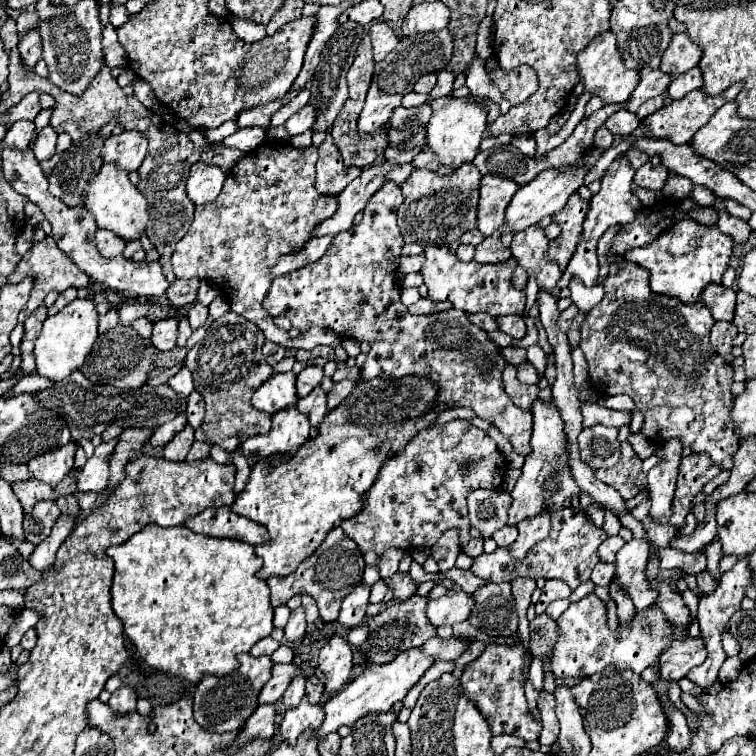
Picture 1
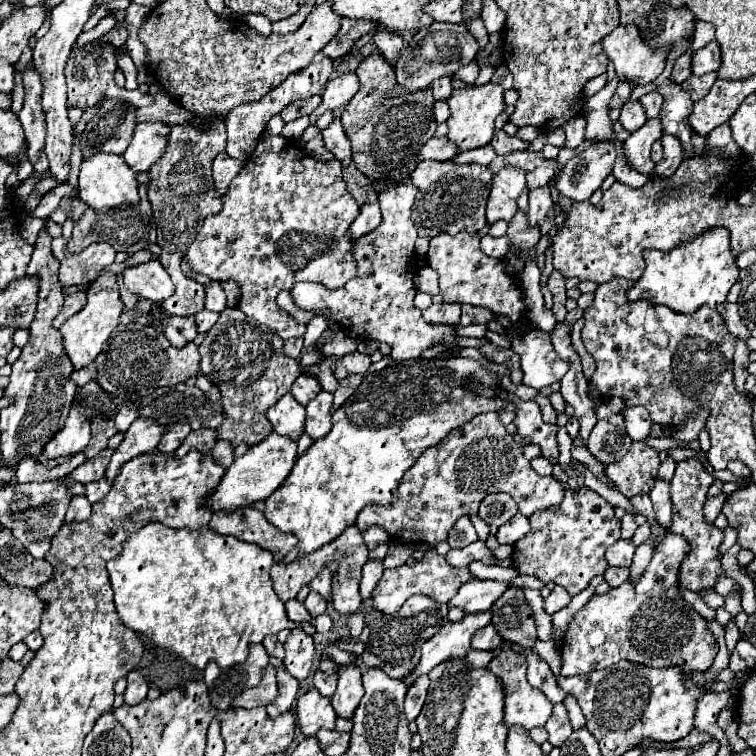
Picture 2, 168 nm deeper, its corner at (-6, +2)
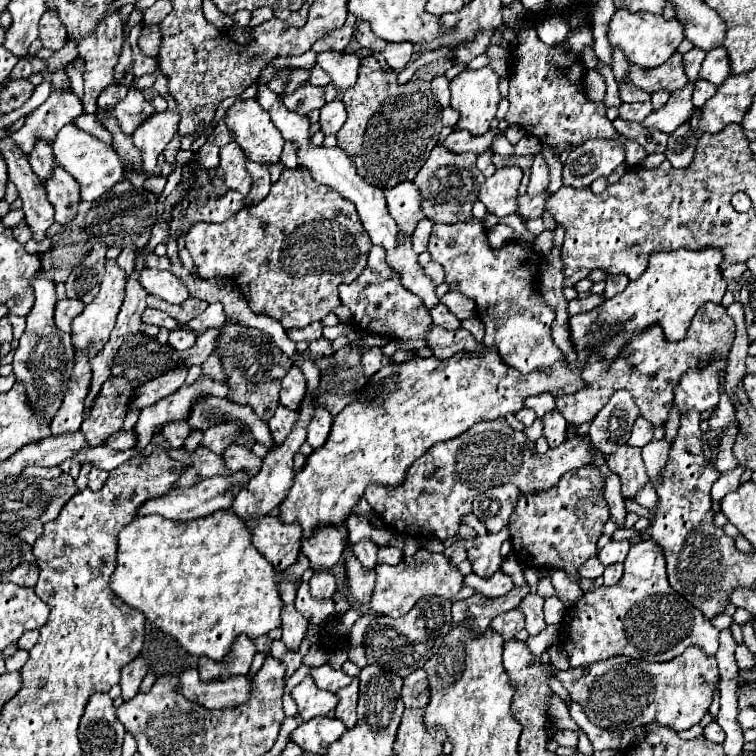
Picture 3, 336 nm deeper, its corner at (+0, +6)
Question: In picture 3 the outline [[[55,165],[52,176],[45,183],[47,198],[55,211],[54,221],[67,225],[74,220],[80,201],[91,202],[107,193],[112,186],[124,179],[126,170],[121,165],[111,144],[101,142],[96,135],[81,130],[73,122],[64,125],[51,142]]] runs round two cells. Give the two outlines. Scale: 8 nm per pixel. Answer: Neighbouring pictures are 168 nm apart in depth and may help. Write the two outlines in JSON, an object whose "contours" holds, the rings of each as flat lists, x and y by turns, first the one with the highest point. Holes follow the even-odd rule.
{"contours":[[[73,122,64,125,58,131,56,139,51,142,51,147,55,165,61,166,61,169,80,184,81,201,91,202,100,198,112,186,124,179,123,173,127,170,121,165,120,157,117,157,113,146,101,142,96,135,81,130,81,127]],[[54,165,52,176,45,183,47,198,55,211,54,221,61,225,72,222,81,201,80,184,58,165]]]}

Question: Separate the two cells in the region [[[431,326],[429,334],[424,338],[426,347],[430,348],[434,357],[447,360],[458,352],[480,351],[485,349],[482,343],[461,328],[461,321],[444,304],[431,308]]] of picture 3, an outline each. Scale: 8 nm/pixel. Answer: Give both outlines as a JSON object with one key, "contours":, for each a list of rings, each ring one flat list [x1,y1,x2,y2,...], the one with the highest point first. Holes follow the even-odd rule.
{"contours":[[[437,304,436,307,431,308,431,323,441,326,445,330,456,330,461,328,461,321,454,315,444,304]],[[431,323,429,334,424,338,426,347,430,348,434,357,439,360,447,360,458,352,480,351,485,349,482,343,464,330,457,328,456,330,445,330,441,326]]]}

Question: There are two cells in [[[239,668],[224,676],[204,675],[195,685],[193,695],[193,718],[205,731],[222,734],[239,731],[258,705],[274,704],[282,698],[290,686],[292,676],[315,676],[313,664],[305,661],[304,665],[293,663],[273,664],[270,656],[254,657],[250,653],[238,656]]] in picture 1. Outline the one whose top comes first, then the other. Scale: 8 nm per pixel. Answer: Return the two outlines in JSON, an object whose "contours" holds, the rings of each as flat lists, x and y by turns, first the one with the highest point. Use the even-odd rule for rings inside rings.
{"contours":[[[250,653,238,656,239,668,224,676,204,675,195,685,193,718,205,731,222,734,239,731,259,705,259,694,271,678,273,661,270,656,254,657]],[[305,661,304,665,296,665,293,663,273,664,271,668,271,678,268,683,264,684,259,694,259,705,274,704,282,698,286,689,290,686,292,676,304,675,305,678,315,676,313,664]]]}

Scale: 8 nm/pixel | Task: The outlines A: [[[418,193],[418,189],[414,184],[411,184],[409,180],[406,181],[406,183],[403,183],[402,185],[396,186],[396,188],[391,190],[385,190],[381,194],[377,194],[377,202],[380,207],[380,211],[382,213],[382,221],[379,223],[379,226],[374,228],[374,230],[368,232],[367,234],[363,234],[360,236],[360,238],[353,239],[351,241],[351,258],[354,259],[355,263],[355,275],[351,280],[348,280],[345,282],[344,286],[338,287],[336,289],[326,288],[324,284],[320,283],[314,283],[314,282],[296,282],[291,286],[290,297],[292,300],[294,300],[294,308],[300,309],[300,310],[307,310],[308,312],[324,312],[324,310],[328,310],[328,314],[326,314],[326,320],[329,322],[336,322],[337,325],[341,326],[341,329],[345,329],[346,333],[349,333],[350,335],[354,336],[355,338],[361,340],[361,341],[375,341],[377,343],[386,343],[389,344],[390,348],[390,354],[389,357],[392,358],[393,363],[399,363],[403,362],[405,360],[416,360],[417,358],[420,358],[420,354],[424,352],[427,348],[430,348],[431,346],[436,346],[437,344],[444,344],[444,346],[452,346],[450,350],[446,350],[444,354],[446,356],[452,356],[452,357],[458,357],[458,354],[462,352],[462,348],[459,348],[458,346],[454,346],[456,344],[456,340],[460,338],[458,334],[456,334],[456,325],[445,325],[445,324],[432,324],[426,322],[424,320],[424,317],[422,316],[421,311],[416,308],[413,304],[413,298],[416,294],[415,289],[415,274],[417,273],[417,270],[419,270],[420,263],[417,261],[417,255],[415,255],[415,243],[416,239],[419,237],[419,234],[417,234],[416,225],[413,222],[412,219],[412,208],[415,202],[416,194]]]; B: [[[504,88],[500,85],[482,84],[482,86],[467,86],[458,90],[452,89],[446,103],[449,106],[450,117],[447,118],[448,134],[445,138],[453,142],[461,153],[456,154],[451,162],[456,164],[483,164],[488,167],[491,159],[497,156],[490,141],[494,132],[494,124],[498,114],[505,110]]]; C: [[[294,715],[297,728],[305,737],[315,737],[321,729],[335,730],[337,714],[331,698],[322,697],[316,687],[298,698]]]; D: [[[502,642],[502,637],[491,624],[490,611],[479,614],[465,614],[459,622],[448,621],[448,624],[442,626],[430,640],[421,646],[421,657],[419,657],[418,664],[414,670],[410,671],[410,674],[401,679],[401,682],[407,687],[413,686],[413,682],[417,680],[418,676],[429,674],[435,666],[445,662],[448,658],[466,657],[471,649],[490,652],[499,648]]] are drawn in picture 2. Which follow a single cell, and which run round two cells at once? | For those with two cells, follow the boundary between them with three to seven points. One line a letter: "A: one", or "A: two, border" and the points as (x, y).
A: one
B: two, border (489, 145), (481, 145), (461, 151)
C: one
D: two, border (490, 623), (478, 629), (471, 636), (469, 640), (471, 648)

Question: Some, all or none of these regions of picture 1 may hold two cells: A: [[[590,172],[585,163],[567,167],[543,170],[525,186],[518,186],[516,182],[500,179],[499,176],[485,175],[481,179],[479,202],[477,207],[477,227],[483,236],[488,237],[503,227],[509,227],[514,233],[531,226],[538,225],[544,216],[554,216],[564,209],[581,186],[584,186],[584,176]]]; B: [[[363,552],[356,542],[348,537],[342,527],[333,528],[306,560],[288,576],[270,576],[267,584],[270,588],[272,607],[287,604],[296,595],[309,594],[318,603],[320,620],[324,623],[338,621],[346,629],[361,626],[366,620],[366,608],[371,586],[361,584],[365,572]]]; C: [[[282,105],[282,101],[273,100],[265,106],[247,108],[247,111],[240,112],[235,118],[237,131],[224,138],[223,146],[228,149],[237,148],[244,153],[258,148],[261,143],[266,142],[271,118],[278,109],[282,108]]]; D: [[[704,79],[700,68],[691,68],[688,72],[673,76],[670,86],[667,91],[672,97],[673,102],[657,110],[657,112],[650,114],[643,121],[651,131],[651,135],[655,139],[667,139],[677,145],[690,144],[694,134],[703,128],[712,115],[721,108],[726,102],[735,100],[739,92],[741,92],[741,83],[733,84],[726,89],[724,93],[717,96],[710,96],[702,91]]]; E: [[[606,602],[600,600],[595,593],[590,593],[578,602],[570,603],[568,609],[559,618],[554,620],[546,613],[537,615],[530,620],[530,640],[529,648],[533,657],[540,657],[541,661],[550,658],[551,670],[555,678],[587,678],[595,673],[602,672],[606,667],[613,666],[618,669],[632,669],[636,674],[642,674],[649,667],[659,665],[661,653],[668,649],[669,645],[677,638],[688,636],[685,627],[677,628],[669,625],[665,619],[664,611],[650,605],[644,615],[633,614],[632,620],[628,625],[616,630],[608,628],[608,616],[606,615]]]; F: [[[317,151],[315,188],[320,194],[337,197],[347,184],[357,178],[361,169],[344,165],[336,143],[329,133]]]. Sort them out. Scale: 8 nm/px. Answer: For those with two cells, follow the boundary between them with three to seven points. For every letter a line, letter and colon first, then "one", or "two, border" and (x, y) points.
A: two, border (520, 186), (504, 209), (503, 225)
B: two, border (360, 583), (343, 598), (338, 612), (338, 620)
C: two, border (237, 129), (248, 126), (260, 126), (266, 129)
D: two, border (700, 89), (694, 89), (673, 101)
E: two, border (555, 620), (557, 638), (550, 657)
F: one

